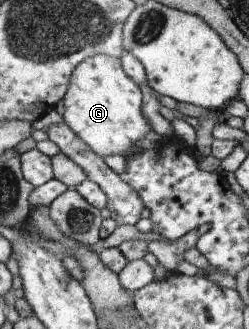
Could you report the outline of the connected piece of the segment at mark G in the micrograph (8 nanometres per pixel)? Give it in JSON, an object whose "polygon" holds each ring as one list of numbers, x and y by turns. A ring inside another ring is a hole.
{"polygon":[[97,54,85,58,69,78,64,95,64,123,101,157,135,153,135,143,143,139,151,125,142,114,141,87,129,79,120,58]]}

